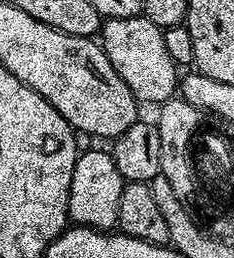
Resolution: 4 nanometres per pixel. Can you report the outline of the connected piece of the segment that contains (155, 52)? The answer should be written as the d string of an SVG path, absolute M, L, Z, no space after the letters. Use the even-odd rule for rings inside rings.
M113 16L104 19L101 24L101 47L109 58L113 70L129 86L129 90L135 95L140 105L152 104L158 106L164 100L170 100L176 95L177 87L181 79L173 58L169 58L169 50L165 50L163 29L158 28L147 17L137 16Z

